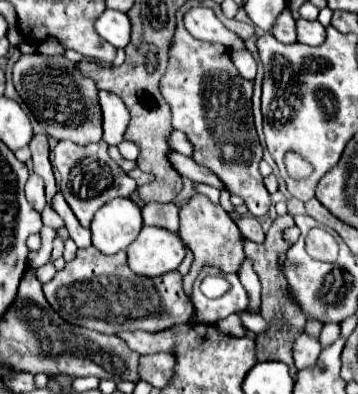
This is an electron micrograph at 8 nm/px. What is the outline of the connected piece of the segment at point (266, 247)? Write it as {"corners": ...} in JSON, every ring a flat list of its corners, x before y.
{"corners":[[289,214,278,216,266,233,263,244,255,244,255,242,243,238,243,248,245,248,245,256,253,262,253,270,257,272,257,276,261,280,261,286,263,286,263,292,261,292,261,316,269,324,269,332,257,336,257,358,259,358,259,362,263,362,263,360,285,362,289,366,293,378,295,378,297,368,293,364,291,346,293,346,293,340,299,336,299,332,305,328,307,318,305,318,303,310,299,310,299,304,293,302,291,290,287,290,287,278,283,278,283,272,279,270,279,264,277,264,279,254,287,252,291,248,291,244,283,238,283,232,287,228,291,228,291,226,295,226,293,216,289,216]]}

